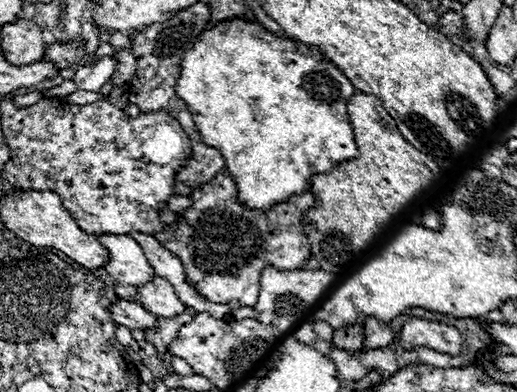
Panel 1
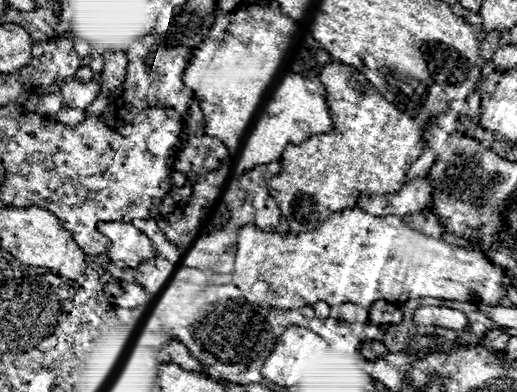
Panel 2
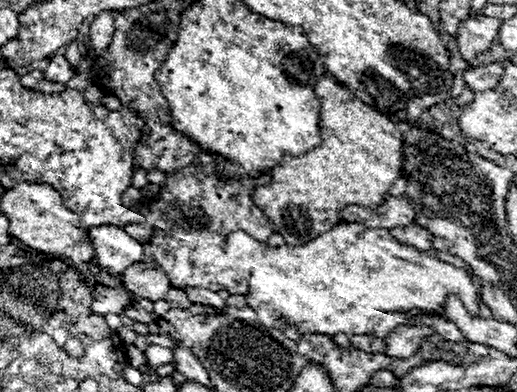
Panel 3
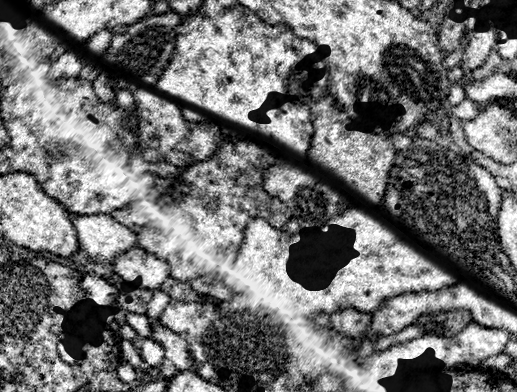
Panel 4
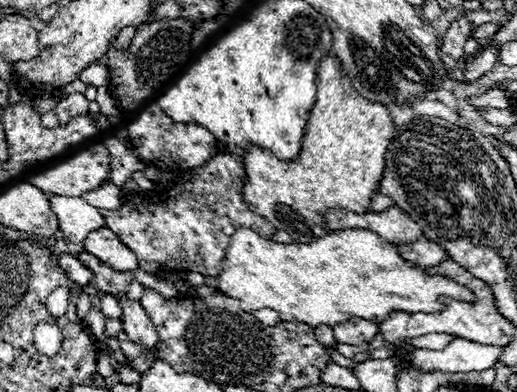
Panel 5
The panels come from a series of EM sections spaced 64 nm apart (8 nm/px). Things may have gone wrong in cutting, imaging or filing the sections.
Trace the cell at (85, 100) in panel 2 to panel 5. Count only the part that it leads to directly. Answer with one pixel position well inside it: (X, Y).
(77, 103)

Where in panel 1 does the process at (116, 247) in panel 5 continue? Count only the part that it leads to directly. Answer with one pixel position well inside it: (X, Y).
(159, 299)

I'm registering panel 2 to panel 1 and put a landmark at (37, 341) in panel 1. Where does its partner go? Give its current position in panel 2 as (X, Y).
(30, 354)

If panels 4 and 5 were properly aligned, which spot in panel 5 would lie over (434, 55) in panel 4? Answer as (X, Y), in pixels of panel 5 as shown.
(439, 55)

